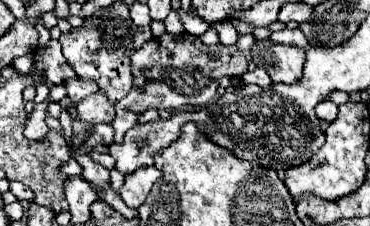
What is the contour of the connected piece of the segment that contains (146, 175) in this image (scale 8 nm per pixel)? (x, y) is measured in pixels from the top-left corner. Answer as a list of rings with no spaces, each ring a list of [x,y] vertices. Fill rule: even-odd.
[[[155,166],[137,168],[135,172],[131,172],[131,174],[125,176],[125,184],[123,184],[123,188],[119,190],[119,194],[121,194],[121,198],[125,200],[125,204],[127,204],[129,208],[139,208],[139,206],[145,202],[151,186],[153,186],[161,176],[163,176],[163,174],[161,174]]]

